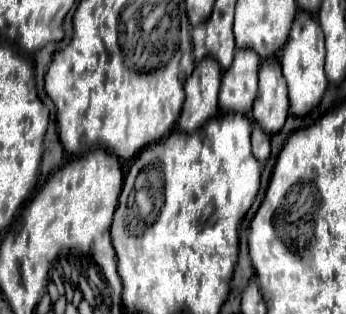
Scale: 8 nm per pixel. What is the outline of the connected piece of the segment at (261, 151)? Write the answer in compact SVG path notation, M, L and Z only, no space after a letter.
M256 124L252 130L252 152L254 152L254 158L260 162L260 166L264 166L270 158L270 138Z

